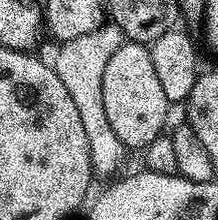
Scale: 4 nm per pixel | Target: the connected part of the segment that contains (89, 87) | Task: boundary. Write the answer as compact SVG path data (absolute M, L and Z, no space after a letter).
M104 24L85 36L77 36L74 40L62 43L58 47L57 60L54 59L53 62L61 82L68 89L69 96L81 115L81 124L84 125L85 134L89 139L92 169L103 176L113 173L120 166L124 156L127 156L126 147L109 126L102 95L105 67L124 40L123 34L113 24Z

